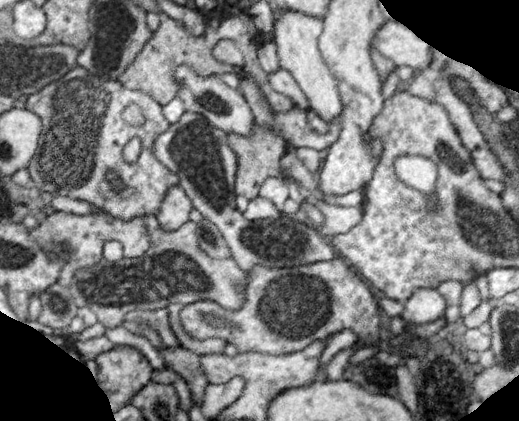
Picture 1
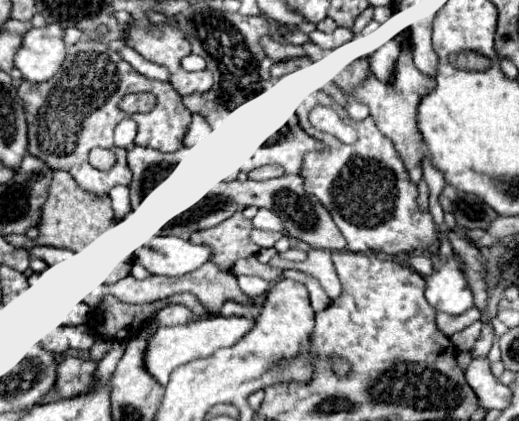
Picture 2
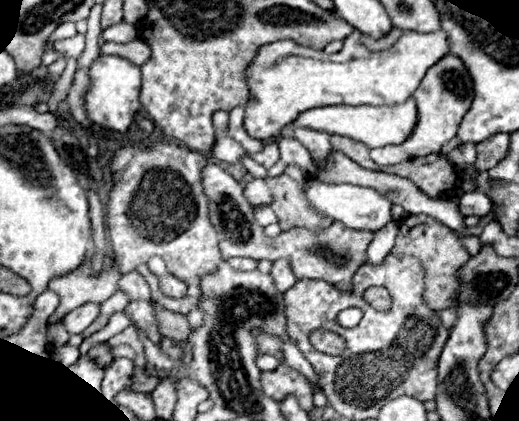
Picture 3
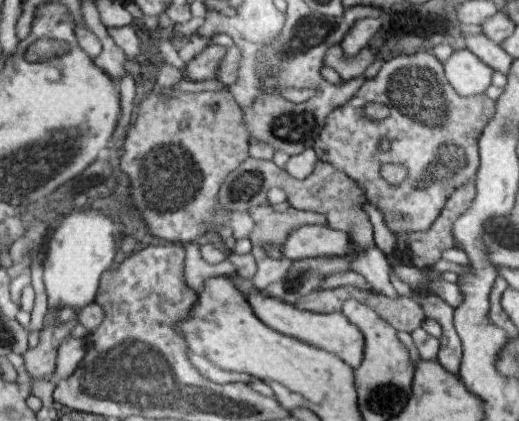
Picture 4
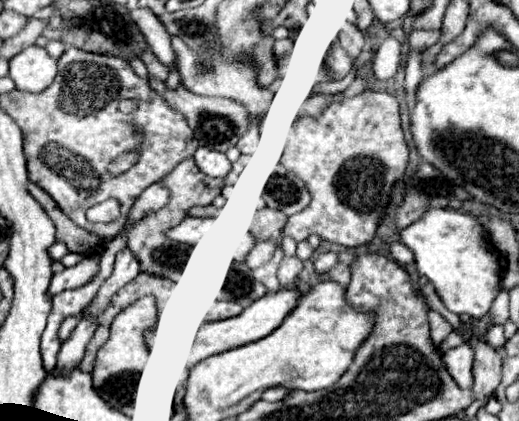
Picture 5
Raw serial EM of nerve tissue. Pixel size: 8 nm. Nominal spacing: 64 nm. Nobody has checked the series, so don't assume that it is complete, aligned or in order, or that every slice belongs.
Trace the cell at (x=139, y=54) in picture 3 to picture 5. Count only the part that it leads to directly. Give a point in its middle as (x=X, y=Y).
(x=441, y=327)

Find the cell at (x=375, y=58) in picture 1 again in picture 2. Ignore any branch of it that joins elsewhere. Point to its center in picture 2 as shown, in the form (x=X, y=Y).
(x=228, y=410)

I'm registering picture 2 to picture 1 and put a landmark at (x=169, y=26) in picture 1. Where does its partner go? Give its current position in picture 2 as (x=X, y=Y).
(x=47, y=240)

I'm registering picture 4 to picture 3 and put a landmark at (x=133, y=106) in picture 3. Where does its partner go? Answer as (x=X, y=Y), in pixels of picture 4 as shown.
(x=102, y=260)

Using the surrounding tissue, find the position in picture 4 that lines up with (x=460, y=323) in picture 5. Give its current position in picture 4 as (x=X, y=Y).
(x=72, y=318)

